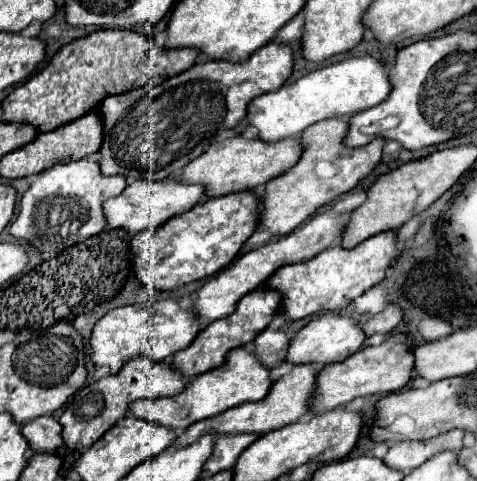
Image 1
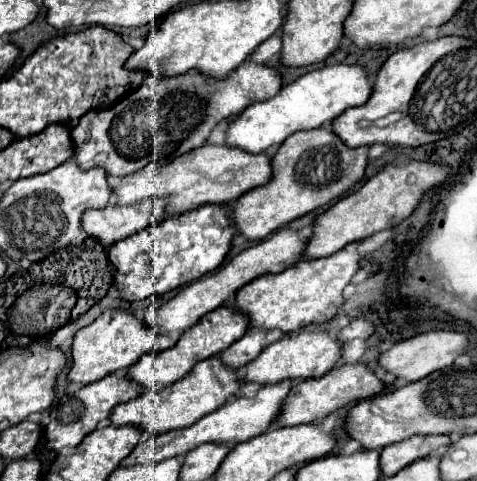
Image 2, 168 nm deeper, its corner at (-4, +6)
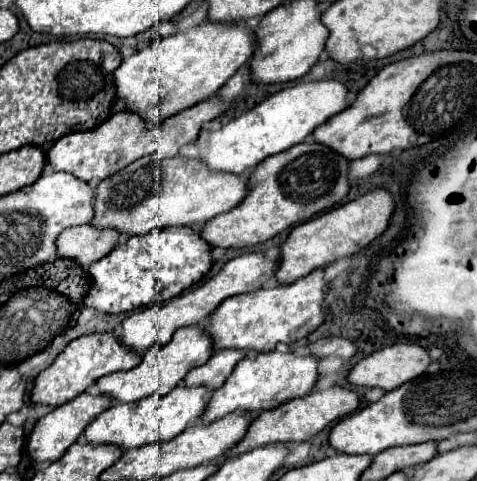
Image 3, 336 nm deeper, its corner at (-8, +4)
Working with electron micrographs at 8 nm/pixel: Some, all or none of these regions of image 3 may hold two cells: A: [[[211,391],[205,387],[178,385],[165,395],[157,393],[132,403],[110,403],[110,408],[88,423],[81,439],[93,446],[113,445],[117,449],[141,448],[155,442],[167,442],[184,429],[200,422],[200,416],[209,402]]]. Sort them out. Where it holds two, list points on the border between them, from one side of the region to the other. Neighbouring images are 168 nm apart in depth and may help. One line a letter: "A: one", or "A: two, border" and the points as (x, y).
A: one

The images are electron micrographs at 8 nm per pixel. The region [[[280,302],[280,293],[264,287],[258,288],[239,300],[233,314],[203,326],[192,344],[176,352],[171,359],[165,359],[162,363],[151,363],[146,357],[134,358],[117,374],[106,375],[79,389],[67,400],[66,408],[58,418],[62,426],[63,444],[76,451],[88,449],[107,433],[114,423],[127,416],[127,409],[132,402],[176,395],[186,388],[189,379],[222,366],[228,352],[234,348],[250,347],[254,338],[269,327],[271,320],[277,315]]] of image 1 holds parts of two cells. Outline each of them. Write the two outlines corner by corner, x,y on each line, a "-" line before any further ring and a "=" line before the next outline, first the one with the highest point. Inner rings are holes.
264,287
246,294
236,304
236,310
233,314
203,326
203,329
200,330
198,336
194,338
188,348
172,355
170,365
185,379
193,379
204,374
207,370
222,366
228,352
231,352
234,348
250,347
254,338
266,327
269,327
271,320
277,315
280,302
280,293
276,293
272,289
264,289
=
141,357
129,360
117,374
106,375
97,381
76,391
65,403
64,412
58,418
62,426
63,444
72,450
88,449
97,442
107,430
127,416
129,404
140,399
155,399
173,396
184,390
189,383
170,365
171,359
162,363
151,363
149,358

